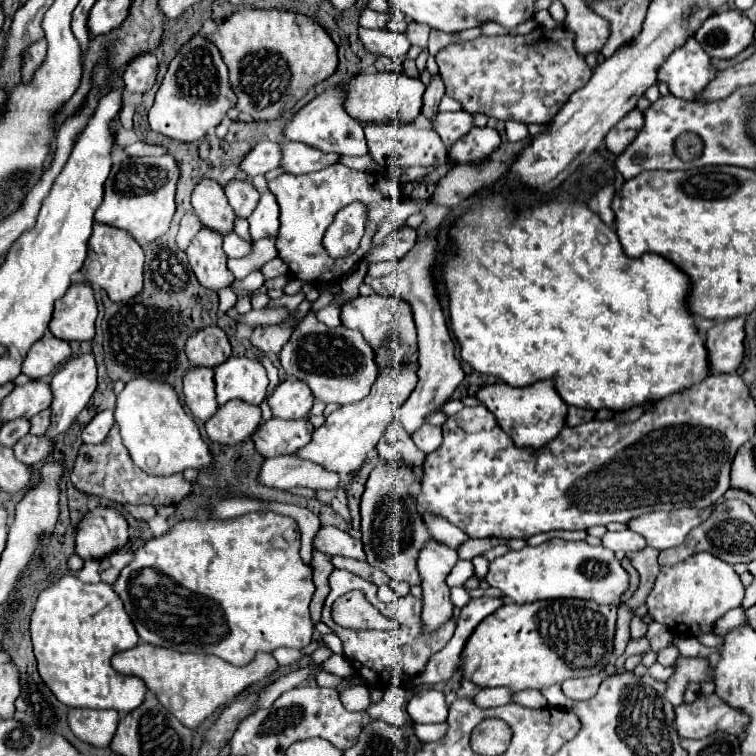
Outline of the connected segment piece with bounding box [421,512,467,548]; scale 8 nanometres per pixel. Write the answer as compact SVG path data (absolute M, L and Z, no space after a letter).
M421 512L423 522L427 524L427 530L431 532L431 536L439 542L449 544L451 548L457 548L463 540L467 540L467 534L461 528L451 526L447 520L443 520L441 516L431 516L431 512Z

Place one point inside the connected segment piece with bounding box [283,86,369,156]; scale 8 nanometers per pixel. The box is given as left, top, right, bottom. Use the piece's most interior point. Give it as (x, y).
(323, 123)

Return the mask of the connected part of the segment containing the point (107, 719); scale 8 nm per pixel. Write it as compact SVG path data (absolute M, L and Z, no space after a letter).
M71 708L67 720L69 720L73 734L79 740L91 746L107 746L117 730L119 714L115 710Z

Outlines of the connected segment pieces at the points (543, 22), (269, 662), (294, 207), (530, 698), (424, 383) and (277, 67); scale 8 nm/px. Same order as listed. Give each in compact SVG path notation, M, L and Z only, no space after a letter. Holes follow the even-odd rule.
M539 10L539 12L535 14L535 20L539 22L539 26L545 26L547 30L555 30L555 28L561 26L561 24L557 24L557 22L551 18L549 10Z
M139 642L137 646L117 652L111 658L117 672L133 674L141 678L149 692L157 696L157 700L169 710L179 722L187 728L197 728L205 718L209 718L219 706L229 704L237 694L241 694L247 686L263 680L271 672L277 670L277 660L267 652L257 652L255 660L245 666L233 666L219 656L211 654L181 654L175 650L167 650L161 646L151 646L147 642Z
M341 162L333 164L325 170L319 170L319 172L311 172L311 174L301 174L301 176L283 174L283 176L267 182L267 188L277 198L277 204L281 208L281 230L279 230L279 240L277 240L279 258L285 260L285 254L287 254L289 272L295 278L305 280L305 282L319 284L319 282L341 280L351 270L351 266L365 256L365 252L371 246L371 238L373 238L377 224L385 218L383 196L377 190L377 176L365 174L365 172L355 172L347 166L343 166ZM355 200L367 206L367 226L365 226L361 244L359 244L357 252L353 252L351 256L331 258L321 244L323 234L333 224L335 214L341 208L353 204Z
M523 690L513 694L513 702L525 708L543 708L547 706L547 700L541 696L539 690Z
M439 228L427 232L421 240L417 240L415 248L411 248L399 260L397 274L389 274L383 278L373 278L373 276L365 278L365 284L369 284L373 292L395 294L397 298L403 298L413 306L415 324L417 324L417 342L419 342L419 384L411 392L407 402L395 412L395 418L403 424L407 434L413 434L417 428L421 428L423 420L431 412L439 410L463 380L463 370L453 354L453 340L449 336L447 320L445 320L439 294L435 288L435 278L433 278L433 266L437 264L437 246L439 246L437 236L439 236Z
M243 8L207 36L219 48L229 68L229 84L237 96L237 110L255 120L273 120L291 108L307 90L337 70L337 46L309 16L287 10Z

